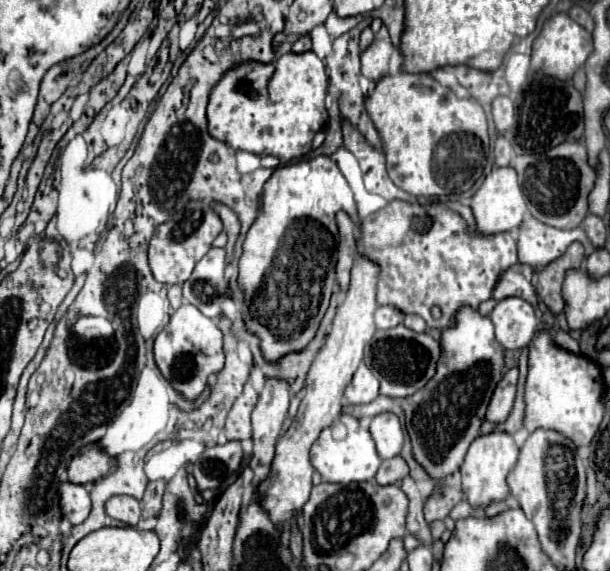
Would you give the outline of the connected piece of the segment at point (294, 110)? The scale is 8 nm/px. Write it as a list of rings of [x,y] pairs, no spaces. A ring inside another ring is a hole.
[[[314,52],[282,54],[270,64],[242,62],[220,78],[208,100],[208,132],[234,150],[276,156],[282,164],[310,152],[314,134],[328,122],[324,106],[328,76]]]

